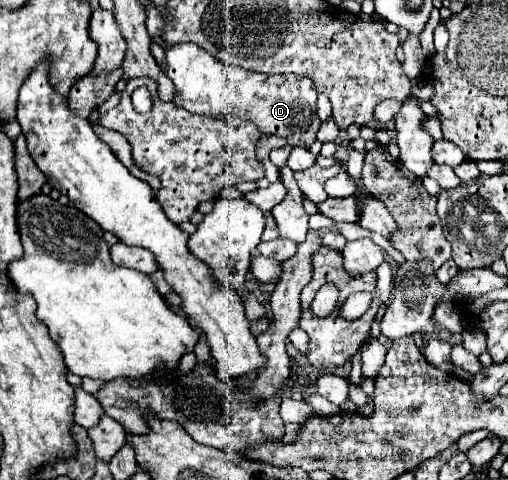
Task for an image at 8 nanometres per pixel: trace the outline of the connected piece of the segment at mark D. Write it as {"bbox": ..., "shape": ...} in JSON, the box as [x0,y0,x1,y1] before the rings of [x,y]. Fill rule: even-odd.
{"bbox":[163,43,319,147],"shape":[[[177,43],[165,49],[165,65],[163,73],[173,81],[175,85],[175,97],[173,103],[177,107],[185,107],[191,113],[213,113],[221,117],[233,117],[239,115],[243,119],[253,121],[261,133],[267,135],[279,135],[285,137],[291,147],[311,147],[315,141],[317,129],[319,129],[319,117],[317,117],[317,91],[313,87],[313,81],[303,75],[265,75],[257,71],[245,71],[241,67],[221,65],[213,55],[209,55],[205,49],[201,49],[195,43]]]}

